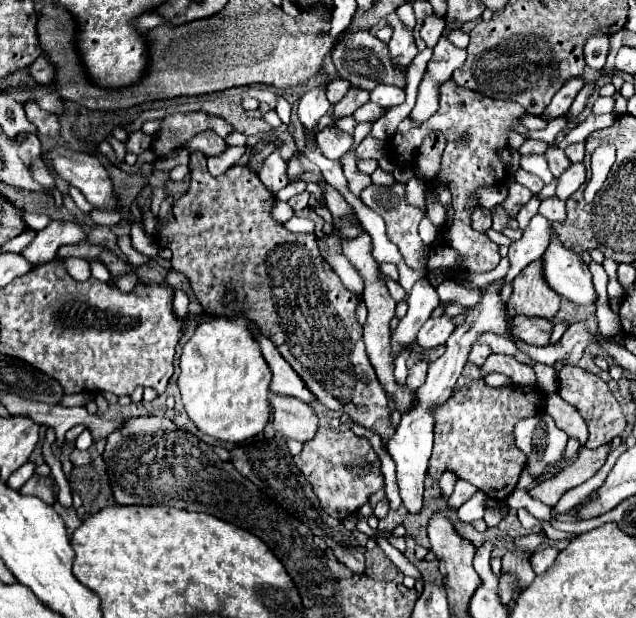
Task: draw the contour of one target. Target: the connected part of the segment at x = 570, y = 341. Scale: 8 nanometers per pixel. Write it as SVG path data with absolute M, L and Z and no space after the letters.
M506 317L506 331L510 335L510 339L516 343L516 347L526 353L528 357L532 357L536 363L542 365L550 365L556 367L556 363L564 363L564 365L578 365L584 347L594 341L594 335L598 335L598 325L596 325L596 317L590 317L588 321L580 321L568 327L568 331L562 335L562 339L554 345L546 345L546 347L534 347L534 345L526 345L522 343L522 339L516 339L512 335L512 327L510 327L510 317Z

